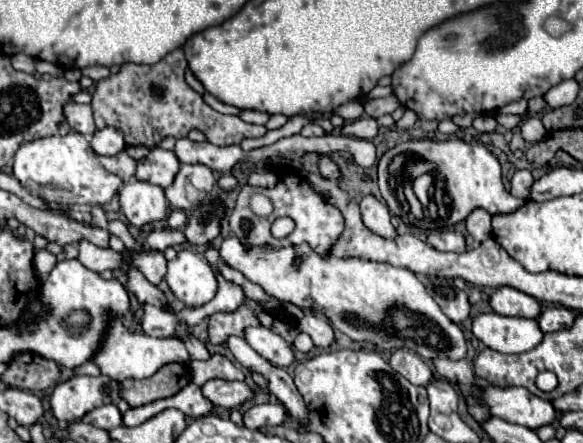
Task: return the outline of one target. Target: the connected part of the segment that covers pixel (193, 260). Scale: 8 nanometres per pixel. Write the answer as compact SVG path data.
M182 249L174 261L168 261L166 281L176 299L186 307L202 307L214 299L218 289L210 263L202 253L192 249Z

